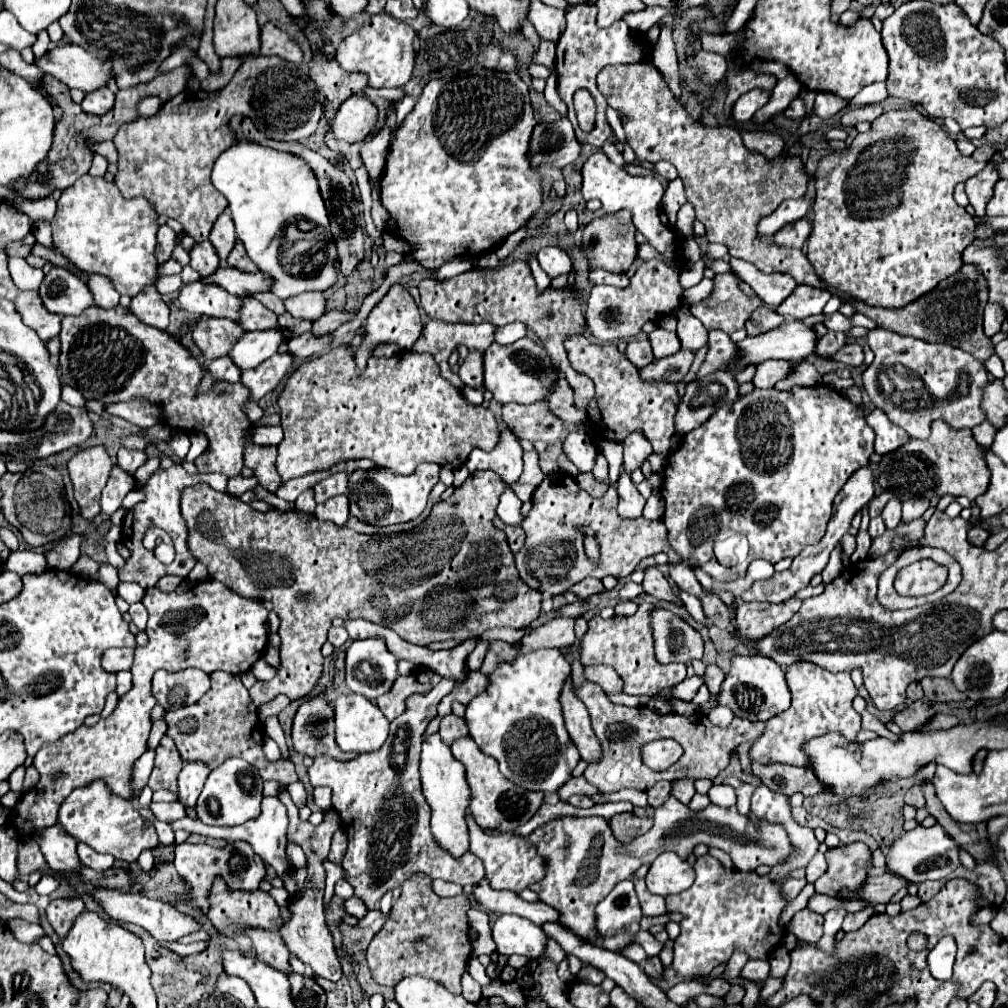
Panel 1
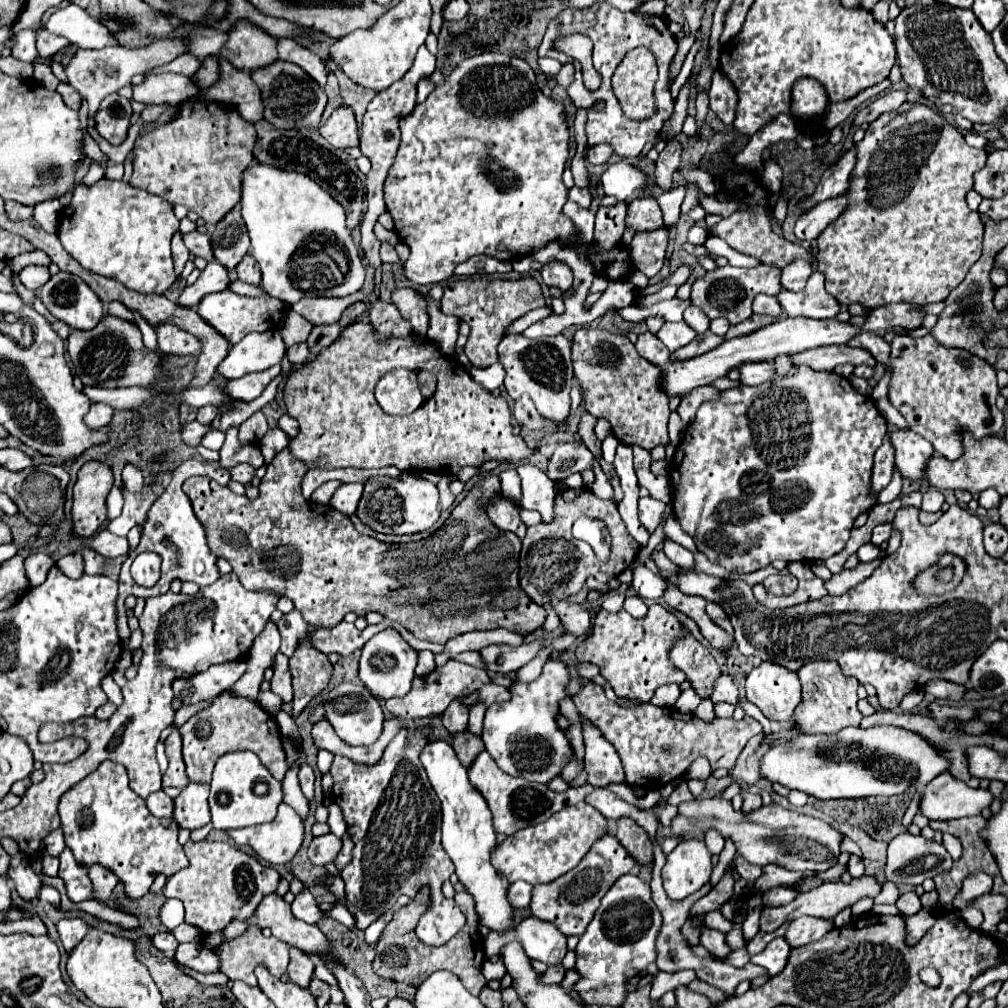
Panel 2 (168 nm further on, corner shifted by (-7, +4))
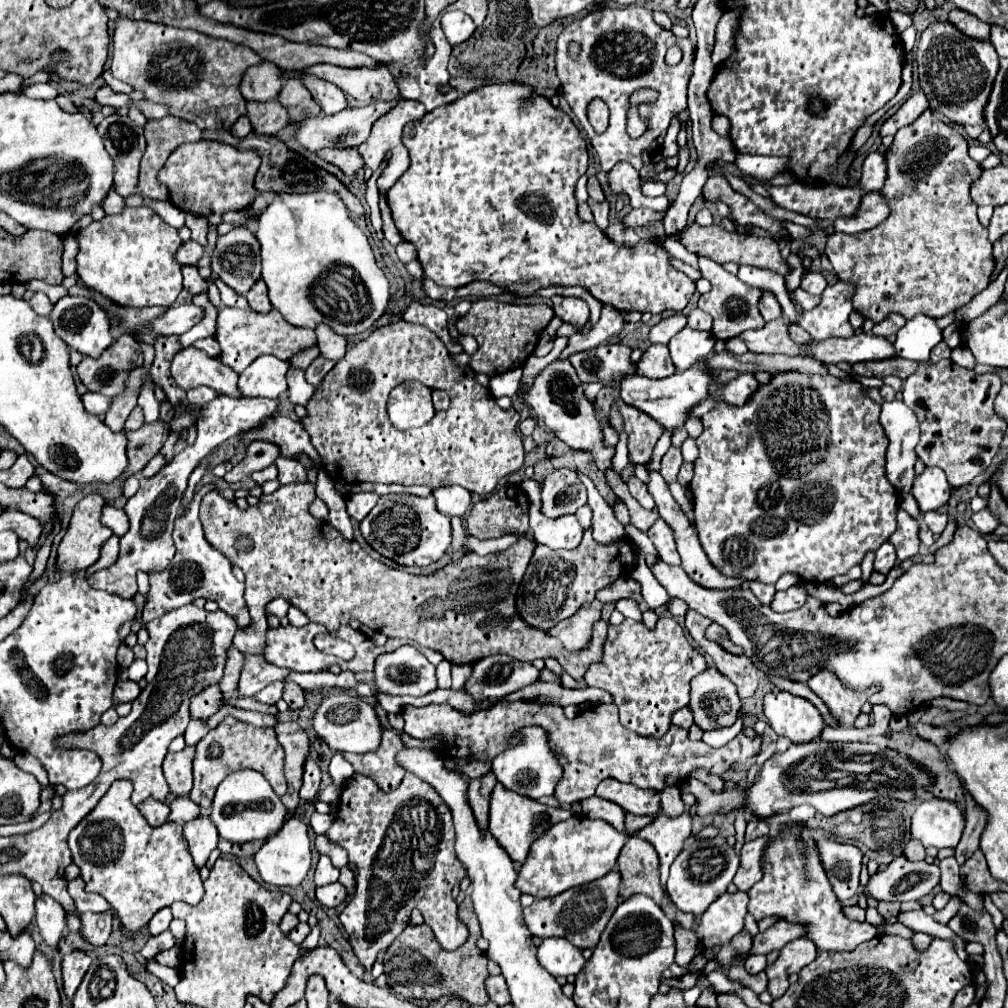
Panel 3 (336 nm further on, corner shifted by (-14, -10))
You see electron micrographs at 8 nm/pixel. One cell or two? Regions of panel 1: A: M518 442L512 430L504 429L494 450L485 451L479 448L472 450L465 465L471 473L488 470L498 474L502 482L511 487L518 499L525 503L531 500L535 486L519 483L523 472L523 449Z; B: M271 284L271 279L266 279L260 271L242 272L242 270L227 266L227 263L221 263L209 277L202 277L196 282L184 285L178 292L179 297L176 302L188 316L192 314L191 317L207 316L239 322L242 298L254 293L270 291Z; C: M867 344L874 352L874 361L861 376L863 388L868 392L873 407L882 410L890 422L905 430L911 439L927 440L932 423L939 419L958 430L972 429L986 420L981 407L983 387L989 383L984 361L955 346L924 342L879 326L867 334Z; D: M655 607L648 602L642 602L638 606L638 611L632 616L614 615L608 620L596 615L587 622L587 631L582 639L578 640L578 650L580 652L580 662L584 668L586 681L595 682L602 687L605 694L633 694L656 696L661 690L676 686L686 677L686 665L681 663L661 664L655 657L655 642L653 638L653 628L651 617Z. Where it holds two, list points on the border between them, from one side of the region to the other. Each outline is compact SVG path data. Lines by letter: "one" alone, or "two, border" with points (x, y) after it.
A: one
B: two, border (200, 281), (206, 284), (215, 284), (232, 294), (243, 296)
C: one
D: two, border (585, 667), (594, 664), (609, 666), (622, 681), (623, 691)

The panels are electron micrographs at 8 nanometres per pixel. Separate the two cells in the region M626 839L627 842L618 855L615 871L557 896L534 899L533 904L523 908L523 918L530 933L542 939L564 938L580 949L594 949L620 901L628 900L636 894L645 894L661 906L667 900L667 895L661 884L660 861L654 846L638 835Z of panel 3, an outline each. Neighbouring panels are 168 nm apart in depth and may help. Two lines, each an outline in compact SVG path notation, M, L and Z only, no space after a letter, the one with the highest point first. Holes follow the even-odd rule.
M638 835L626 839L618 855L616 869L621 876L620 901L645 894L661 906L667 895L661 884L660 861L654 846Z
M615 870L599 880L568 889L557 896L534 899L533 904L522 910L525 924L530 933L538 938L564 938L580 949L594 949L619 906L621 888L621 876Z

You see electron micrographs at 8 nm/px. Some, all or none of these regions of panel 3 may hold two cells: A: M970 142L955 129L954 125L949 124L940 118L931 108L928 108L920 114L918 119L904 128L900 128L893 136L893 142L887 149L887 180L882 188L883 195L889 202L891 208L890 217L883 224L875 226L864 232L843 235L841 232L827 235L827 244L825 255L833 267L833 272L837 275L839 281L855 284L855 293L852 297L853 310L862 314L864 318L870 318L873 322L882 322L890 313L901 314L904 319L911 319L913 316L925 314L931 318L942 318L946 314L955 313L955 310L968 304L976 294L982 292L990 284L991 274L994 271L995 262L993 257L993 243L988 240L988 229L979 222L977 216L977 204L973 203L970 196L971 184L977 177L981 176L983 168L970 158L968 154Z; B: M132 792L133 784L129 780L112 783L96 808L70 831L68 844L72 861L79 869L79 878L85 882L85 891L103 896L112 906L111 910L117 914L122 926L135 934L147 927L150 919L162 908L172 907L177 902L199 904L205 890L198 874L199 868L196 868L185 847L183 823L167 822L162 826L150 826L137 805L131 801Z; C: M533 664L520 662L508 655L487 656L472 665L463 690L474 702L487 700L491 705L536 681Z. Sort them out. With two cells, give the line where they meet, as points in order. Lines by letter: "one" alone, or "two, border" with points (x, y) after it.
A: one
B: one
C: one

